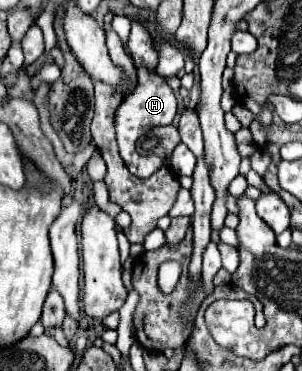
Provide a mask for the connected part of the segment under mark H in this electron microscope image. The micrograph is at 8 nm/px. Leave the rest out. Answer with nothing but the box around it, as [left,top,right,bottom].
[115,68,177,178]

